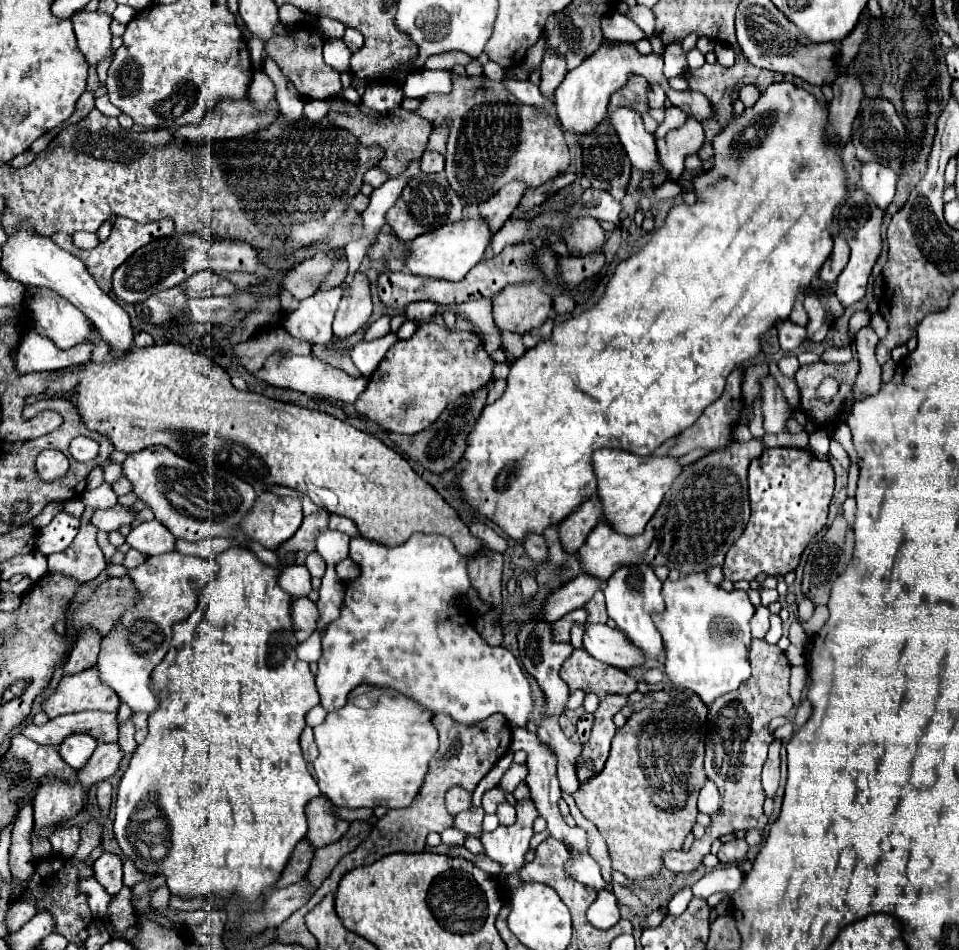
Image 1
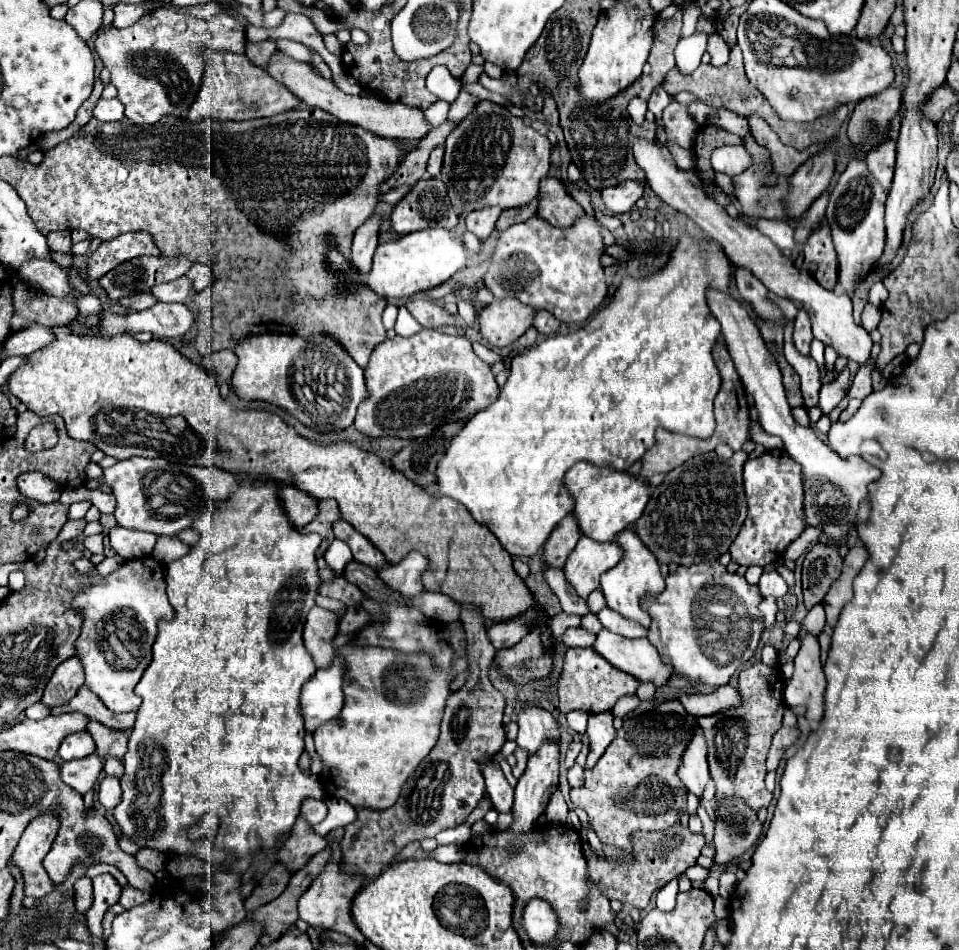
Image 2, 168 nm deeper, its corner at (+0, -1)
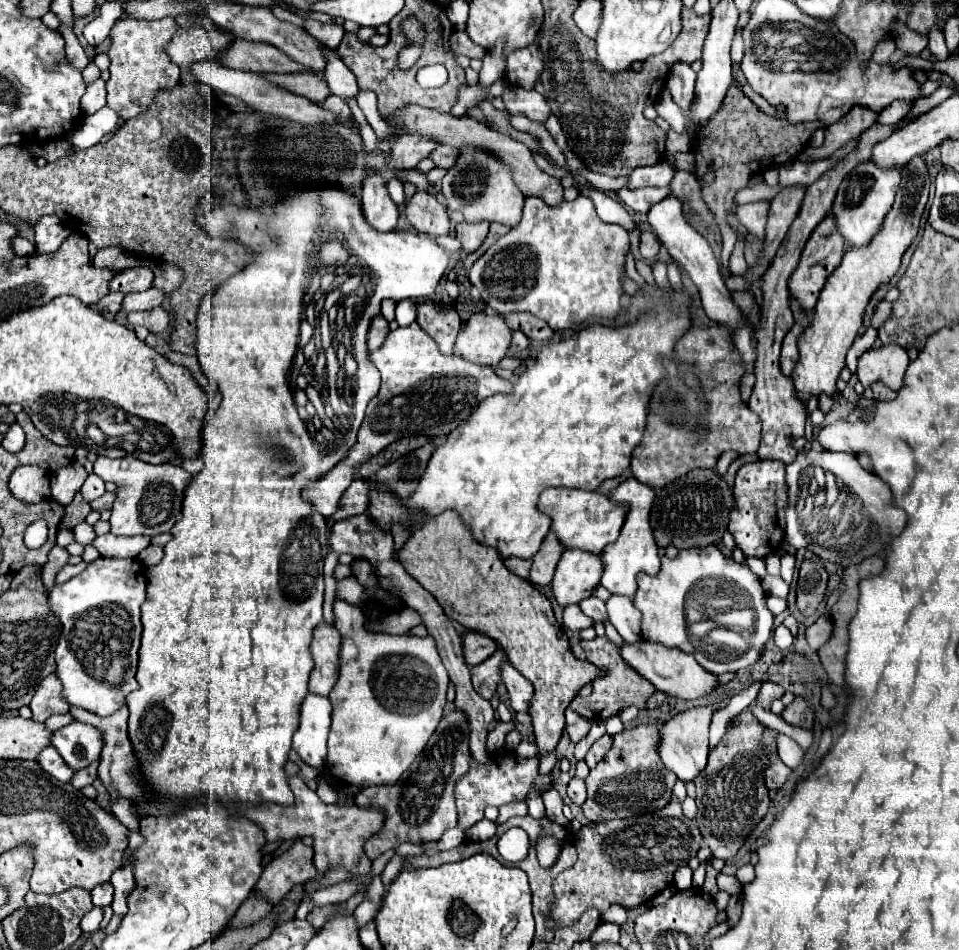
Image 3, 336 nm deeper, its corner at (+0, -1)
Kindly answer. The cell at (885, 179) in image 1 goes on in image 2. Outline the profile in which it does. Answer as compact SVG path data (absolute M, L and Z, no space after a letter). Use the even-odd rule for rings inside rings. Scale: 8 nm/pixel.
M888 140L870 150L866 156L866 164L872 170L872 176L888 190L894 176L894 164L896 164L896 142Z

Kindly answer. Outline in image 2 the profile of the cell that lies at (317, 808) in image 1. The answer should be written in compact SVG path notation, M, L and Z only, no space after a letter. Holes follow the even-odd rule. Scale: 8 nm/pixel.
M298 818L294 828L290 830L288 840L282 844L282 848L276 854L276 860L284 864L292 874L298 872L314 854L322 852L328 846L328 840L314 834L312 826L304 822L304 818Z

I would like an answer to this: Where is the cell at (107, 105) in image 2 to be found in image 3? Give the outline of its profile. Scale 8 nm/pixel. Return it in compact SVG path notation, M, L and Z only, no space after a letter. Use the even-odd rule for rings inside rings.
M100 78L100 80L92 82L92 84L88 84L86 94L82 96L82 112L86 116L92 116L94 112L98 112L104 106L106 106L106 84Z

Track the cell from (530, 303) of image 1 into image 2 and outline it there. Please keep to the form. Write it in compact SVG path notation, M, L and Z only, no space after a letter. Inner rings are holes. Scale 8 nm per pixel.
M516 298L494 300L478 314L480 336L492 348L506 348L532 326L534 314L530 306L516 302Z

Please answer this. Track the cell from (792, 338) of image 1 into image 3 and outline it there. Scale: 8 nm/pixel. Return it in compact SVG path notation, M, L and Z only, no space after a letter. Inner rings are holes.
M736 242L736 246L734 246L734 252L732 252L732 256L730 256L730 272L734 274L734 276L744 276L746 274L746 270L748 270L748 264L746 264L746 260L744 260L744 242Z

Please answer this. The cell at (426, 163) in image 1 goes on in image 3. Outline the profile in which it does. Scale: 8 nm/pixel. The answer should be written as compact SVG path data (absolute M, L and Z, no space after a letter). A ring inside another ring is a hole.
M438 144L436 150L430 154L432 162L438 166L438 168L450 168L454 166L454 160L456 160L456 154L458 150L452 148L452 146L444 146L444 144Z

